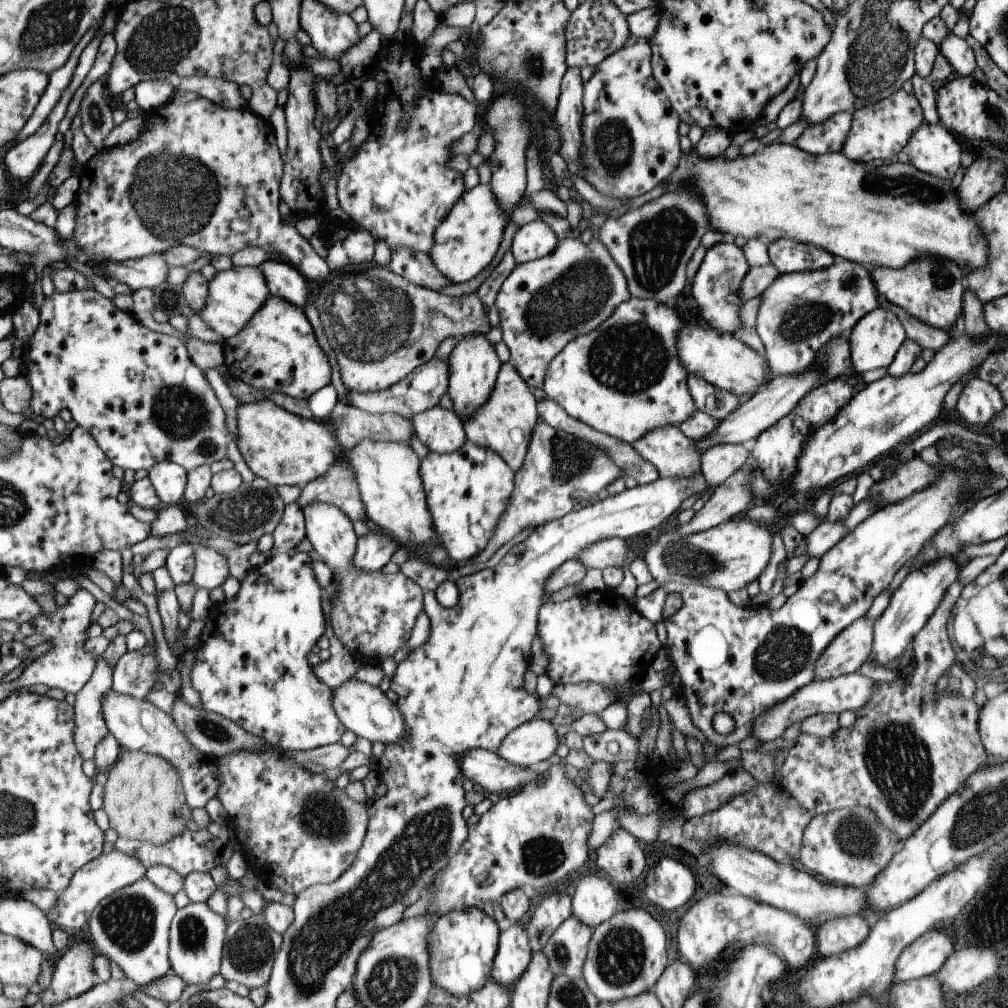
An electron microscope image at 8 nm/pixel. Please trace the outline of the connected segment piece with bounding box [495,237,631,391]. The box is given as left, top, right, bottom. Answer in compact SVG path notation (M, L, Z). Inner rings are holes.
M568 237L558 241L550 254L517 264L503 281L495 305L500 315L502 341L510 350L510 362L526 381L529 389L531 391L543 389L550 362L560 354L566 344L577 336L596 330L616 310L617 306L630 297L628 283L622 270L618 268L618 264L604 243L598 242L593 237L588 244L584 244L580 239Z

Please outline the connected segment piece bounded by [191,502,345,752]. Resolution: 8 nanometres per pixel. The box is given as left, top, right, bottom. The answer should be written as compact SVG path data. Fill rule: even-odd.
M291 502L286 505L284 514L280 524L276 526L273 532L274 544L272 548L272 556L269 558L263 567L255 567L246 578L240 583L240 588L233 599L225 599L222 604L212 604L205 618L205 626L201 631L199 642L195 649L196 662L191 672L192 688L200 693L200 698L203 708L208 712L214 712L222 715L224 718L229 718L231 721L238 723L246 732L253 734L255 737L263 738L271 744L272 747L278 747L282 750L290 750L290 752L308 752L308 750L316 750L332 743L339 742L344 734L345 728L342 722L338 720L334 706L332 706L332 696L334 691L326 686L325 682L318 680L312 666L310 666L308 656L318 644L320 637L325 634L324 612L322 610L321 586L318 584L314 570L312 568L312 560L306 552L296 552L296 547L306 538L305 534L305 515L304 510L297 504Z

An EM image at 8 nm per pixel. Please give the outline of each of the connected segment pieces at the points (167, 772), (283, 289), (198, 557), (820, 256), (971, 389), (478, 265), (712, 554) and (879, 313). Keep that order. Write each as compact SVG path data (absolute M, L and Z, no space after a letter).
M122 750L118 760L110 766L104 786L102 809L108 814L109 827L116 830L119 837L160 846L186 830L186 820L192 818L178 771L156 754Z
M267 256L258 268L266 277L266 286L272 295L284 298L302 309L308 304L310 291L307 280L290 263L274 256Z
M194 545L194 560L196 560L192 584L197 589L221 587L229 576L229 564L226 558L212 547Z
M775 240L767 246L770 263L779 274L810 272L834 264L834 258L816 246L796 244L792 240Z
M972 376L960 392L956 403L956 412L964 418L966 424L988 426L992 418L1004 410L1006 403L998 387Z
M478 184L458 198L450 214L434 230L434 244L427 255L448 282L468 282L496 258L506 227L506 212L500 208L490 185Z
M743 516L696 534L678 534L675 525L649 546L643 558L659 586L669 582L716 587L724 592L740 590L757 580L772 556L773 532Z
M882 304L878 308L871 310L863 316L851 330L850 336L850 358L854 365L854 370L860 376L871 370L888 368L894 360L895 354L904 341L907 339L906 331L898 316L893 310L888 310Z

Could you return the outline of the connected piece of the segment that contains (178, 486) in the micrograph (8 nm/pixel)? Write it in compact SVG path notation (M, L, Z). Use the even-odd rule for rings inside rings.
M164 461L149 468L148 477L162 505L178 505L183 500L187 471L179 464Z

